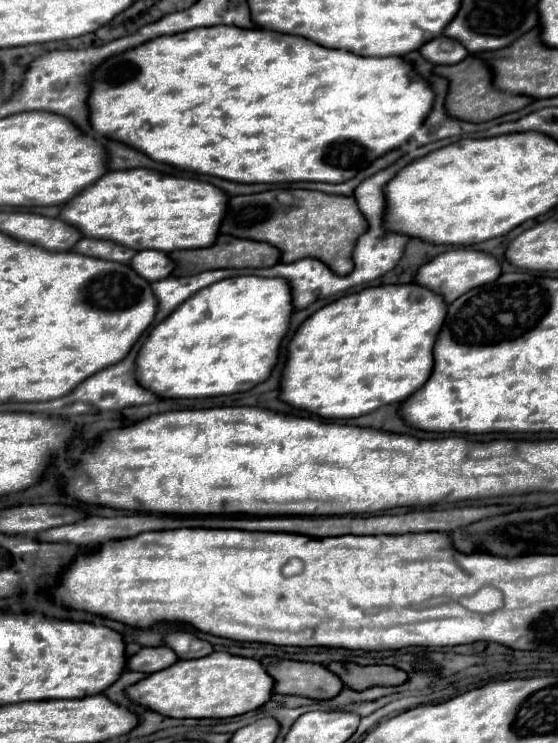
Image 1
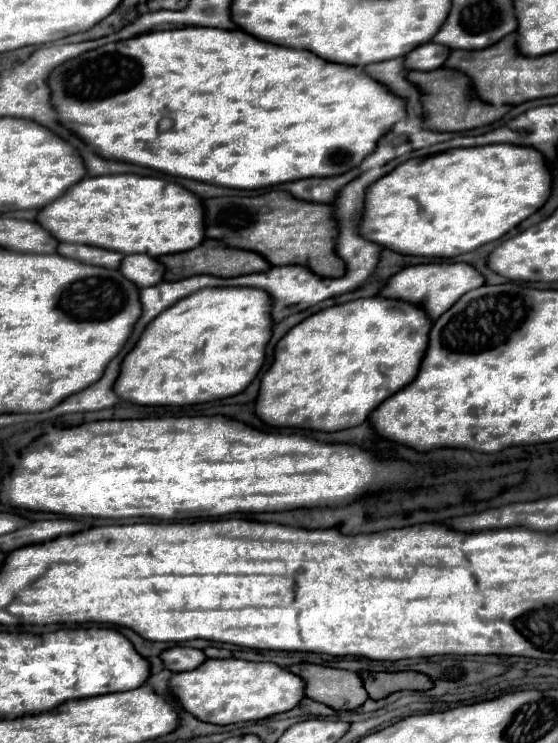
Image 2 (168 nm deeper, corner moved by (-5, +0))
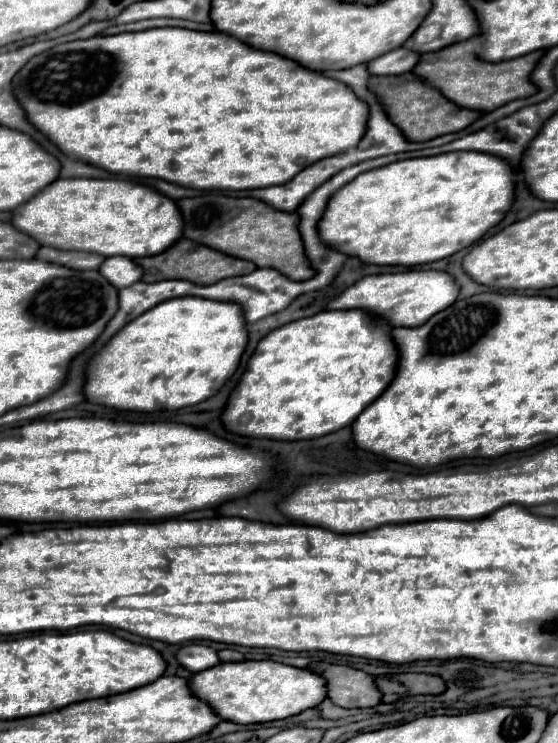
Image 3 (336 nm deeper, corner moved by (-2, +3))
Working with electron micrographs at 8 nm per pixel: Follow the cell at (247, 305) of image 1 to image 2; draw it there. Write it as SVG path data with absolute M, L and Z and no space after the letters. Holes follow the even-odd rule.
M250 287L202 289L160 313L146 327L136 347L124 357L114 391L136 405L196 405L238 395L262 369L270 337L270 297L266 291Z

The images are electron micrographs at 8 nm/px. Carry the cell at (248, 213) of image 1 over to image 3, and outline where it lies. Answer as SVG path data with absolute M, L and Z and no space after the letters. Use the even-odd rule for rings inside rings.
M203 194L181 198L177 206L183 216L183 236L219 250L233 258L251 260L257 268L273 268L289 280L307 280L315 274L297 230L297 214L279 212L255 198L231 198L221 194Z

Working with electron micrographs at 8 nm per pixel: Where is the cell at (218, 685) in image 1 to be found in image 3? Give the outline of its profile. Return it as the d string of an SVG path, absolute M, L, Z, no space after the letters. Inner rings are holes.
M273 660L219 662L217 666L195 674L189 686L193 694L213 706L213 710L219 712L223 720L231 720L237 724L283 720L315 708L327 698L327 682L323 682L323 676Z

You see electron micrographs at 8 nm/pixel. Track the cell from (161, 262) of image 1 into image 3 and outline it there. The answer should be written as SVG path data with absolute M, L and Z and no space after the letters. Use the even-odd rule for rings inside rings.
M111 256L105 258L103 266L99 268L99 274L103 274L103 278L111 282L111 286L121 290L141 278L141 268L135 266L135 262L127 256Z

